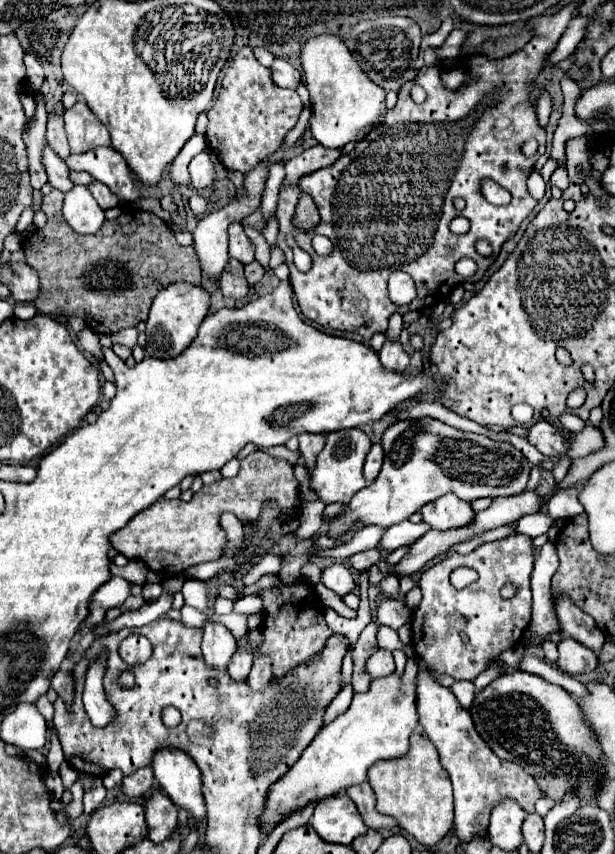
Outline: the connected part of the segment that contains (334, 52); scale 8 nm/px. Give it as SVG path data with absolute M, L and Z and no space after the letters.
M324 34L310 38L302 48L302 68L312 102L310 132L318 144L324 148L342 148L348 142L362 140L382 122L382 114L386 114L386 90L364 76L338 36Z

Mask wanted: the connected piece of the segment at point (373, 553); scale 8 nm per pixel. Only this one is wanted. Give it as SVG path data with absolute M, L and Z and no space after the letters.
M370 548L370 550L362 550L354 556L348 558L348 564L354 568L354 570L368 570L372 566L376 566L378 562L382 560L382 554L378 548Z

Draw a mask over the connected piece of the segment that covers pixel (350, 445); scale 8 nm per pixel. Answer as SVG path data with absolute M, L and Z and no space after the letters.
M360 428L330 432L326 436L326 446L318 454L316 470L310 476L312 488L318 492L322 502L326 502L326 504L330 504L330 502L348 502L358 490L362 490L368 484L362 476L362 464L364 464L366 452L370 448L372 448L372 442Z

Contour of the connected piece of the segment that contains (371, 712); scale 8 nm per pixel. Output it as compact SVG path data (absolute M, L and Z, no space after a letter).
M408 658L402 676L394 672L390 676L376 678L370 682L366 692L354 694L350 708L334 722L324 726L314 736L312 744L308 744L308 748L302 752L300 760L276 784L272 784L260 826L272 832L274 826L284 820L284 816L302 810L308 802L318 802L338 794L348 786L364 782L368 768L376 760L404 756L408 752L408 738L418 726L416 674L418 662Z

